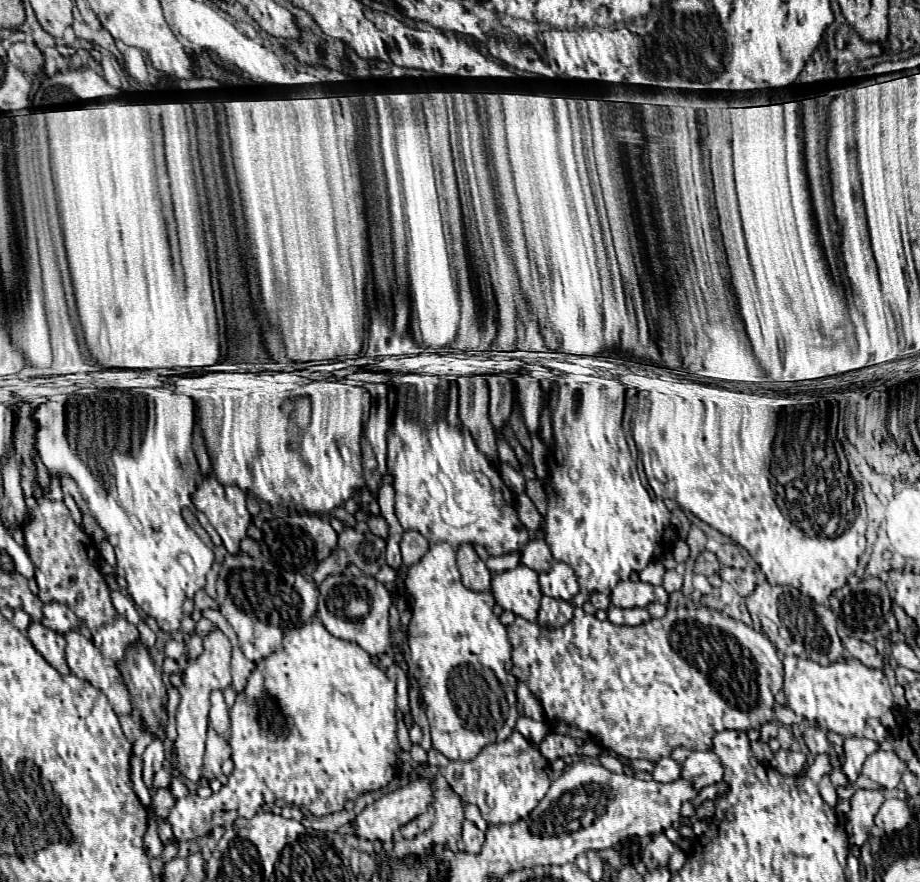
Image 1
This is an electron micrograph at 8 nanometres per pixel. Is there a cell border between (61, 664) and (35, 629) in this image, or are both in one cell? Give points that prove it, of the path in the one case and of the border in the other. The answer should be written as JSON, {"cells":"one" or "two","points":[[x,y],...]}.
{"cells":"one","points":[[47,654]]}

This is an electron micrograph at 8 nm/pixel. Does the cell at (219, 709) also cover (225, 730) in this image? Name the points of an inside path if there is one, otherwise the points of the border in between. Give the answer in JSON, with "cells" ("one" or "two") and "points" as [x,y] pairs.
{"cells":"one","points":[[225,720]]}

